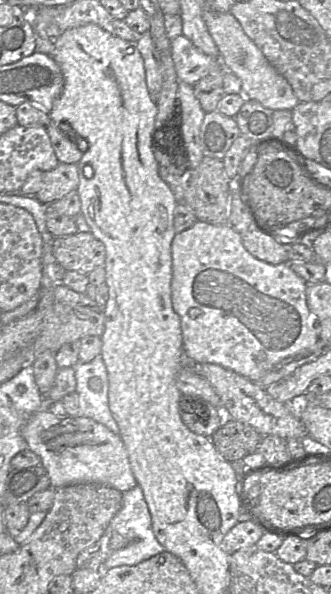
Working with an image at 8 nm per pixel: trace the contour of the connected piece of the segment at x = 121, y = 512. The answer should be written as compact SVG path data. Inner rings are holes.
M136 485L134 488L122 492L121 507L112 518L108 529L101 537L100 541L100 565L97 571L101 573L101 576L106 570L112 567L136 565L165 551L164 547L158 542L153 533L150 512L140 486ZM113 532L117 532L129 539L129 544L119 550L111 551L109 541Z

